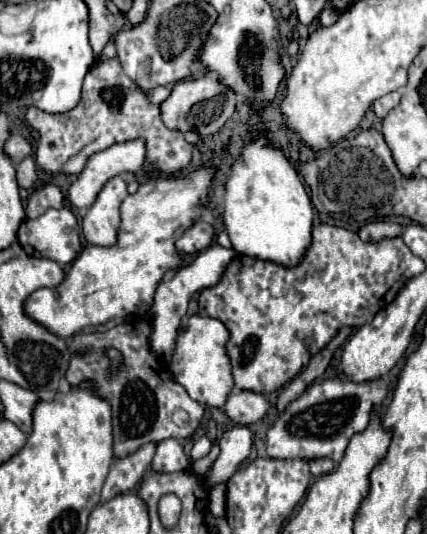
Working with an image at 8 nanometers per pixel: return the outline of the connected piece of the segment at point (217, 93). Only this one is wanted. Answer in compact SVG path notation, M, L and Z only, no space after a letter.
M203 75L199 79L183 79L177 81L171 89L171 95L161 103L161 119L169 129L179 129L181 133L195 131L201 137L217 133L225 121L235 111L235 95L231 95L231 89L223 87L219 79L213 75Z

